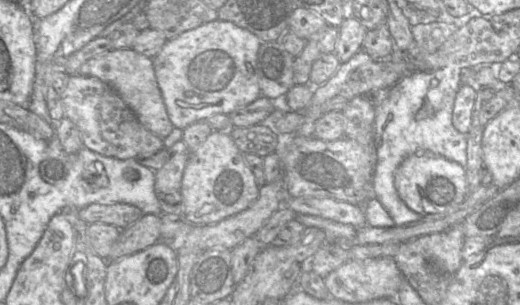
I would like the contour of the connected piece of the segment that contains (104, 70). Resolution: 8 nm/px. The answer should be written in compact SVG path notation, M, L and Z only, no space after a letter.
M132 48L111 49L84 62L77 74L94 76L109 84L134 112L139 122L156 136L164 139L172 131L174 126L167 114L152 58Z

